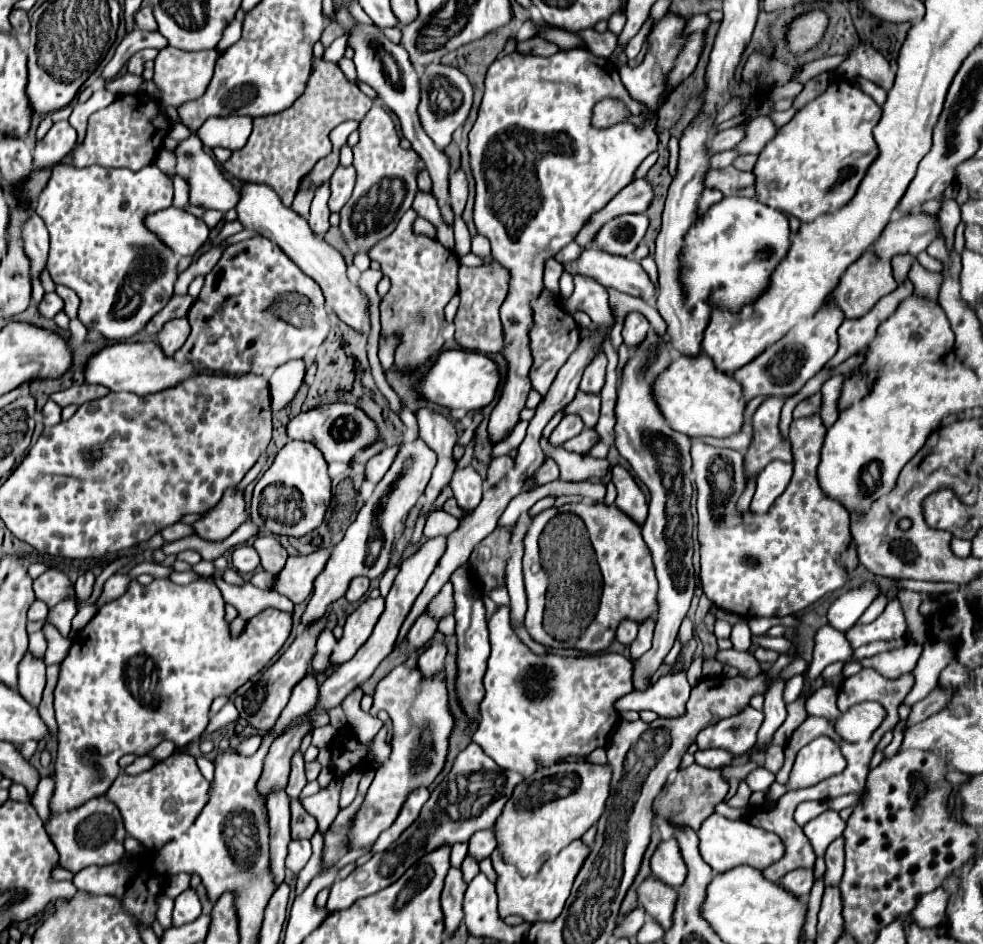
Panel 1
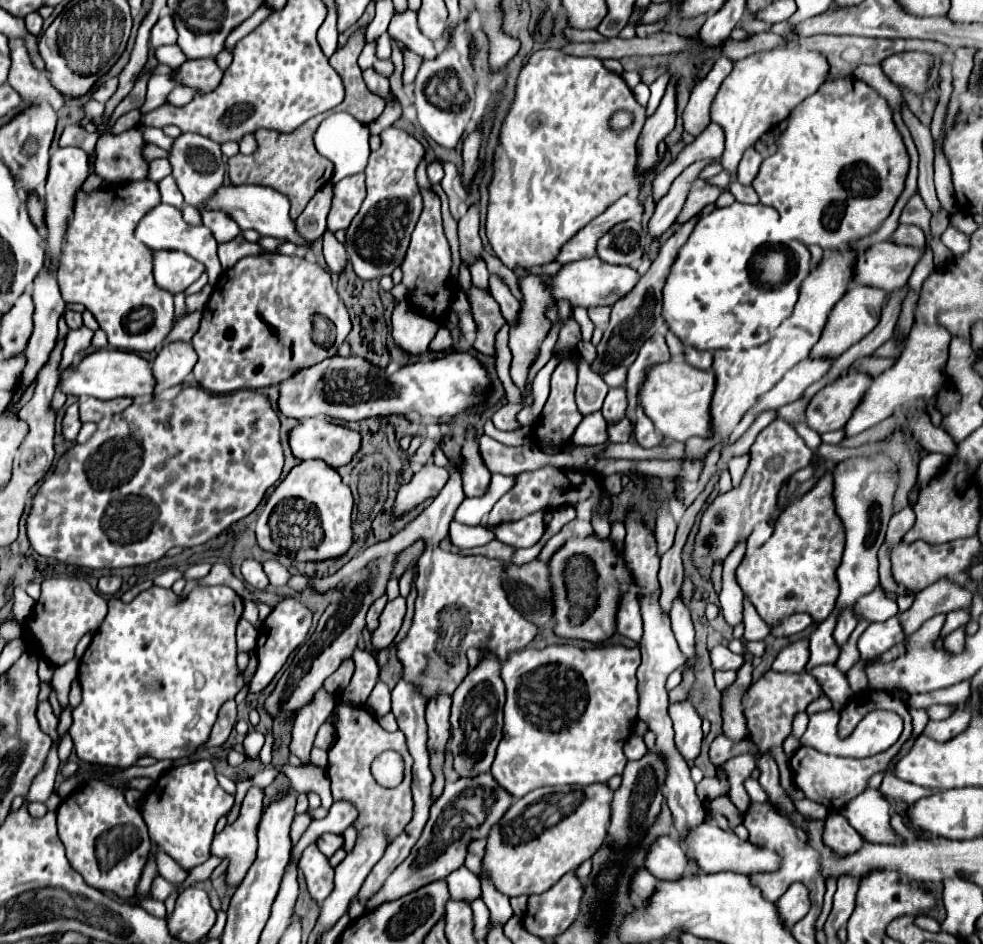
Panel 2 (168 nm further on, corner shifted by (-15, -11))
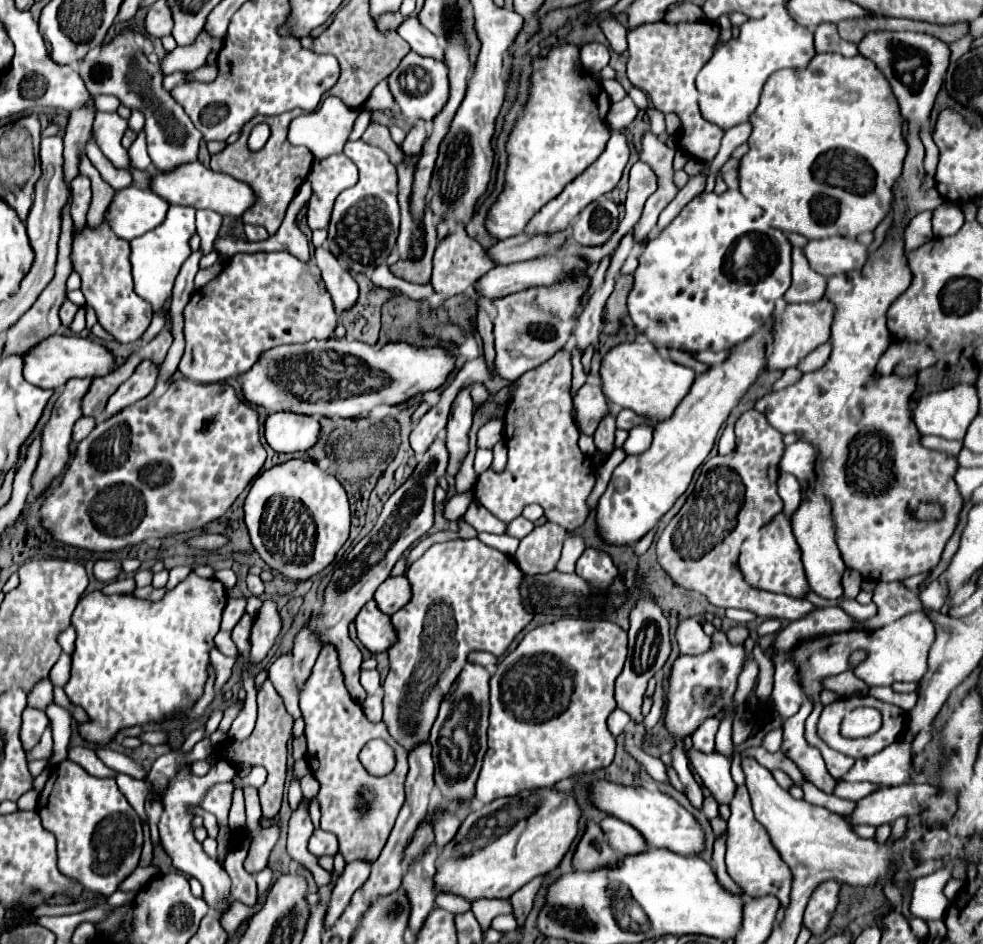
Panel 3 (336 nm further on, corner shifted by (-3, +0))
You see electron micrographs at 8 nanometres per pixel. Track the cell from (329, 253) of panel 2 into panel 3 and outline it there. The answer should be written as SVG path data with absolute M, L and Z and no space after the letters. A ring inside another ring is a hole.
M316 248L314 258L316 258L316 266L322 272L326 290L332 296L336 312L350 310L358 298L358 284L354 282L350 272L342 264L338 264L338 260L326 248Z

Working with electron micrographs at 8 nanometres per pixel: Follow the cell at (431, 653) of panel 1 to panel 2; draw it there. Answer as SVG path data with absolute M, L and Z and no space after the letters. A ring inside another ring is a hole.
M436 693L428 705L426 705L426 723L428 723L428 749L434 753L430 755L430 769L434 773L434 785L432 795L434 799L440 797L444 789L444 775L442 775L442 763L444 763L444 751L448 743L448 717L450 717L450 695L448 693Z

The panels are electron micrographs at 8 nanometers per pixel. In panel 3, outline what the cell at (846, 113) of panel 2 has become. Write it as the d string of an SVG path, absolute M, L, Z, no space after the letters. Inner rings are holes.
M816 54L804 70L778 70L776 74L772 74L772 78L768 78L764 92L760 96L760 104L750 118L752 134L748 138L748 152L742 156L740 168L738 168L740 194L750 202L760 204L766 211L767 218L771 216L770 226L786 234L798 232L804 238L814 240L814 238L830 238L830 236L856 238L858 234L872 232L888 216L890 206L892 206L892 186L896 178L902 174L902 162L908 150L902 136L902 122L904 120L900 114L900 106L896 102L896 96L892 94L892 88L888 86L888 80L884 78L884 74L880 74L876 64L864 58L862 54L852 56L852 58L846 58L840 54Z

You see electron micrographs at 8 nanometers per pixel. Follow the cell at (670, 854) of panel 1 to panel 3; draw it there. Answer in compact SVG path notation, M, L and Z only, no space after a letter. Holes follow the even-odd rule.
M612 816L602 818L600 828L604 830L604 836L608 838L608 844L612 846L614 852L620 852L626 856L626 854L638 854L638 852L648 850L640 832L632 830L630 824L626 824L618 818L612 818Z

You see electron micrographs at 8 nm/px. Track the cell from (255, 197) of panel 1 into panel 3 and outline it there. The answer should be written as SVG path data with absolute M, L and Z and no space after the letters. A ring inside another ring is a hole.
M188 162L186 166L178 166L178 170L174 170L174 172L160 172L160 170L152 172L150 190L156 192L160 198L164 198L170 204L192 206L192 208L210 208L210 210L216 210L218 214L230 216L230 218L240 218L256 200L256 196L248 184L244 184L228 174L212 172L210 168L204 168L200 162Z

